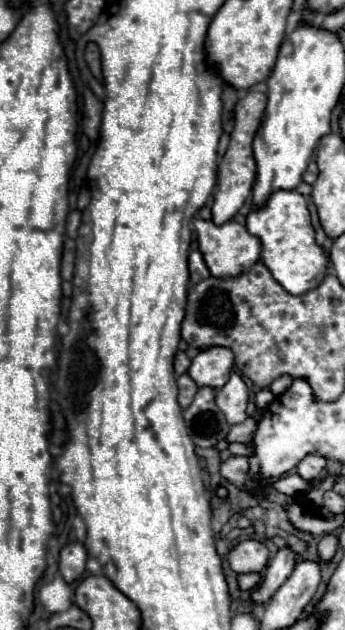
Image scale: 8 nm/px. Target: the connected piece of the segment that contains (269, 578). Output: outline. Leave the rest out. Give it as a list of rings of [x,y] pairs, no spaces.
[[[280,549],[266,567],[262,583],[252,591],[252,603],[268,603],[280,585],[290,577],[294,565],[294,553],[290,549]]]

